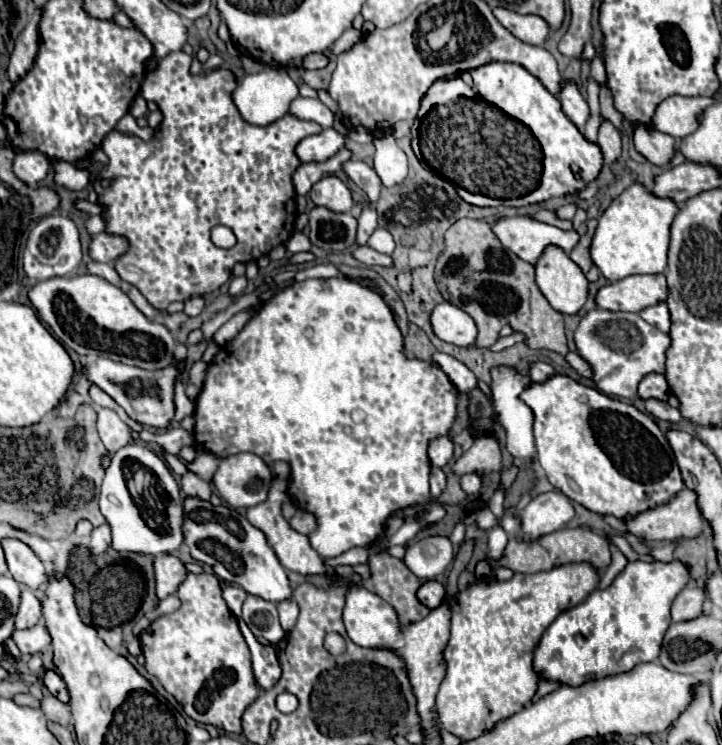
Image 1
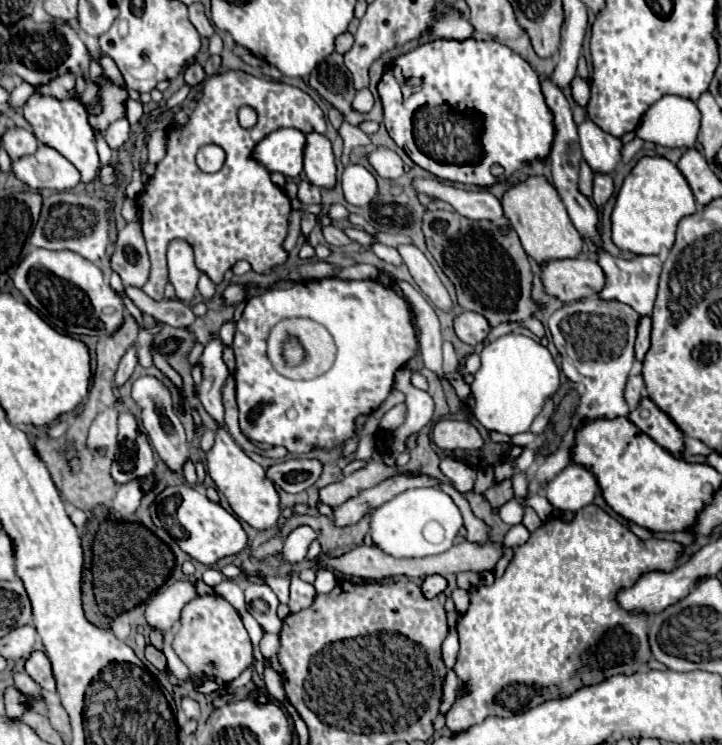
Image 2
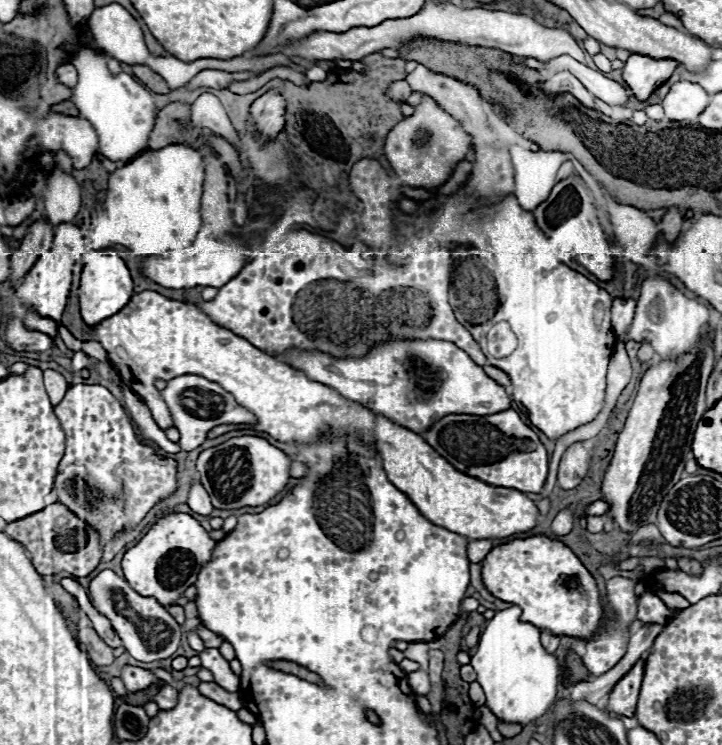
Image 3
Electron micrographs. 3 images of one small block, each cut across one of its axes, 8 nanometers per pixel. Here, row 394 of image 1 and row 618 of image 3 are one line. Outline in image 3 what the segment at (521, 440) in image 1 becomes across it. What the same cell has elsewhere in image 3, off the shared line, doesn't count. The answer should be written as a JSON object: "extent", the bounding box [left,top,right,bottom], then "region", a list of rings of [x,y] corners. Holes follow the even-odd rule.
{"extent":[470,606,560,726],"region":[[[518,606],[496,612],[482,630],[470,664],[474,666],[478,682],[486,692],[486,706],[496,714],[496,718],[526,726],[546,714],[554,704],[560,666],[554,654],[548,654],[540,644],[540,630],[522,622],[520,616],[522,610]]]}

